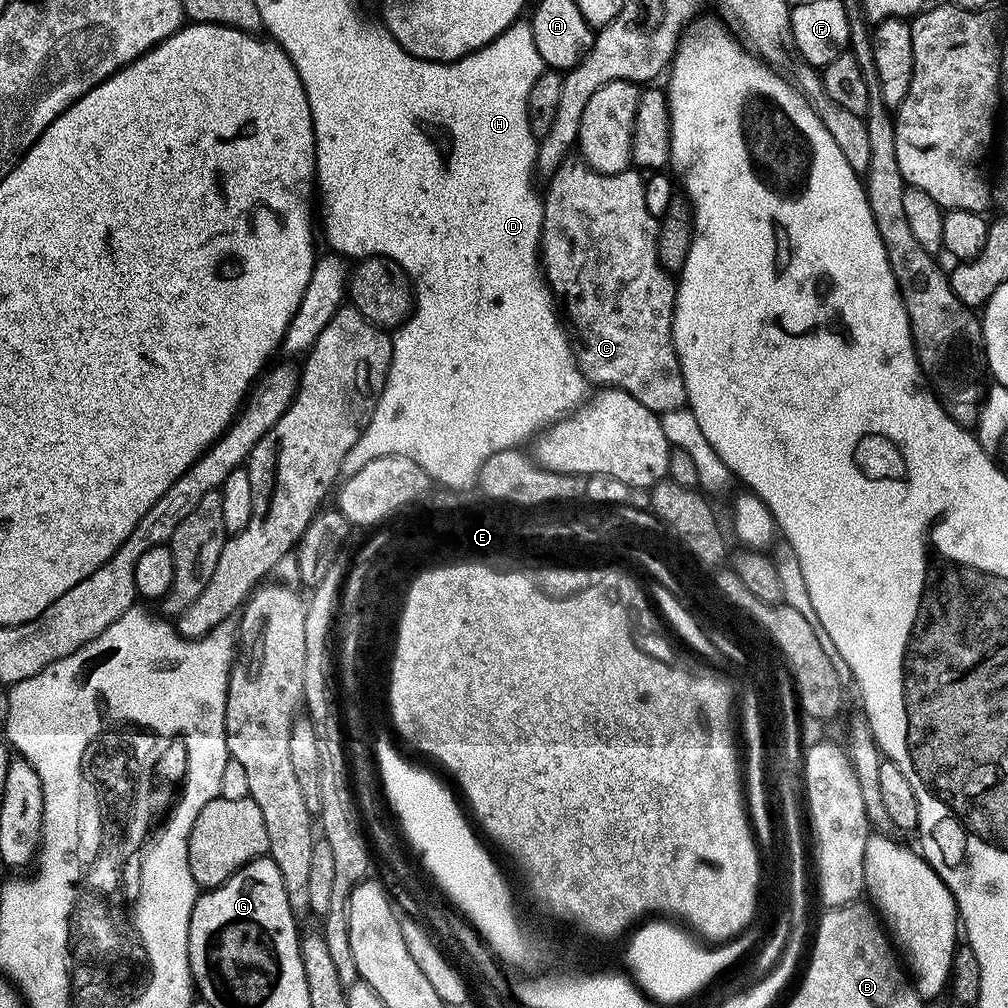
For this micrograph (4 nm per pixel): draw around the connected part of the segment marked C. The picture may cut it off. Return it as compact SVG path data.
M583 162L561 164L547 181L548 193L545 191L542 196L544 229L539 257L542 275L574 337L576 362L584 379L592 386L621 388L651 412L665 414L683 409L688 391L672 341L677 281L660 264L660 226L657 213L646 210L644 182L645 177L636 170L602 174Z

